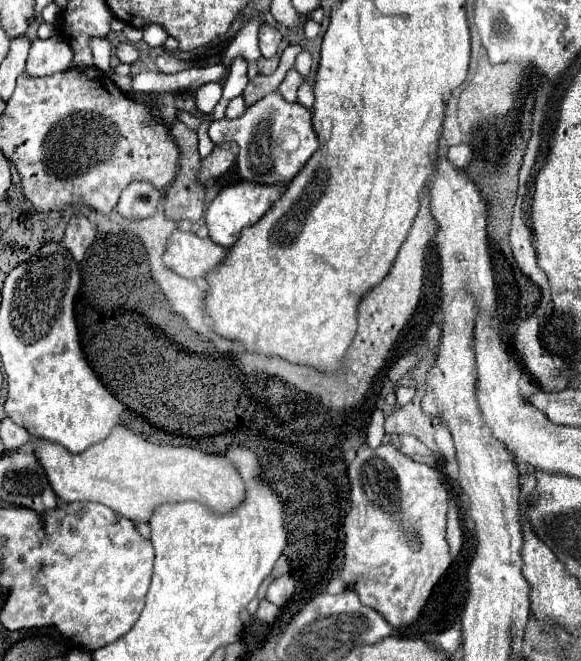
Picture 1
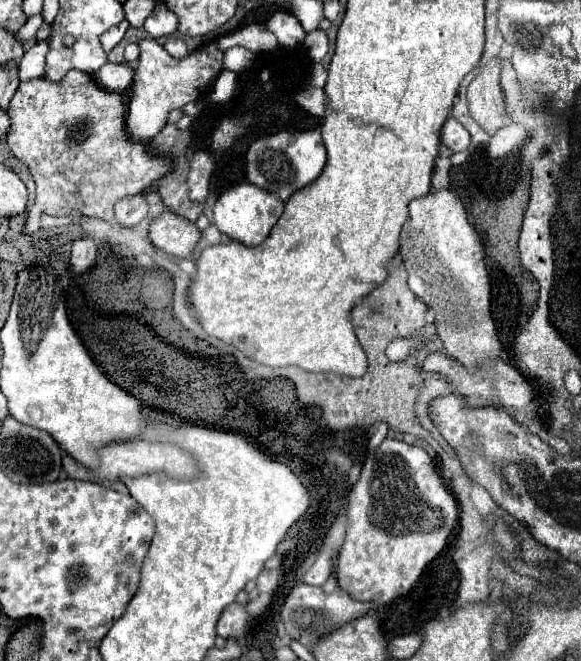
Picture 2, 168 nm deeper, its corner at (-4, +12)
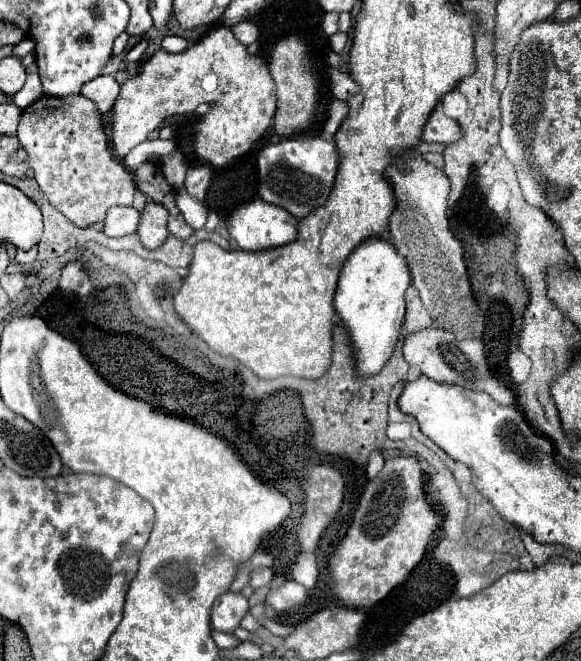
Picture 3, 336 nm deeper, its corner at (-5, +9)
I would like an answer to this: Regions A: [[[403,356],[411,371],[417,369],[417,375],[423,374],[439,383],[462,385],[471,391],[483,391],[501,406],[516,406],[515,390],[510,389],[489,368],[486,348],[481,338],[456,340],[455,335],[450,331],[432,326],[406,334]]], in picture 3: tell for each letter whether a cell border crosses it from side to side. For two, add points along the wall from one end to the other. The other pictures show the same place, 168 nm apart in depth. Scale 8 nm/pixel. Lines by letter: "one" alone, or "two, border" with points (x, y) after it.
A: one

